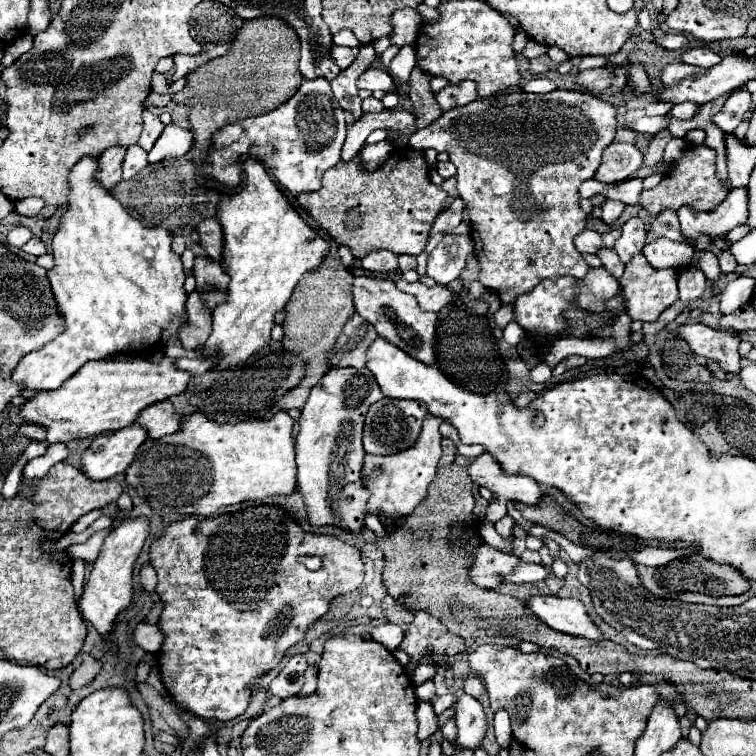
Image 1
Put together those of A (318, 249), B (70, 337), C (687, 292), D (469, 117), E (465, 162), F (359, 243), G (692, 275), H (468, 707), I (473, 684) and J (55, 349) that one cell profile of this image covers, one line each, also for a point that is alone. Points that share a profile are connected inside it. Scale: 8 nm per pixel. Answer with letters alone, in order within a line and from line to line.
A
B J
C G
D E
F
H
I

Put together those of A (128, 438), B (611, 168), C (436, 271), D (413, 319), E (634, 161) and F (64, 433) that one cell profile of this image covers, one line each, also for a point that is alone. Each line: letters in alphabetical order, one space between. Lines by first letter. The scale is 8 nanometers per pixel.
A
B E
C
D
F

